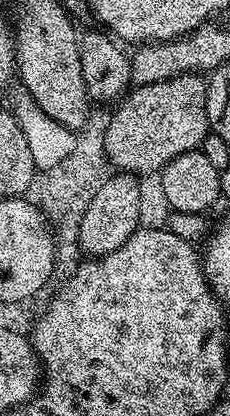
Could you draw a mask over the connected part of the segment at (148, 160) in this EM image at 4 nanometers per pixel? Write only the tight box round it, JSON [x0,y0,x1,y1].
[103,74,210,177]

